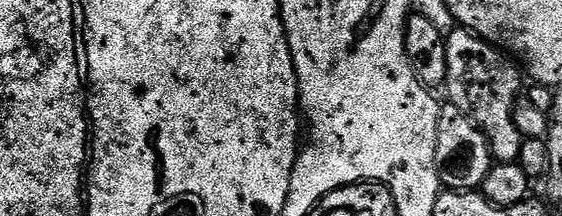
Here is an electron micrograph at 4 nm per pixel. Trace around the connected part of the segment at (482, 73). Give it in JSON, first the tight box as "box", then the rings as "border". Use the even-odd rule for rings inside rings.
{"box":[443,27,526,162],"border":[[[460,27],[449,32],[445,38],[445,46],[447,47],[447,79],[443,86],[443,93],[449,96],[446,97],[448,104],[459,107],[459,111],[463,111],[463,115],[467,115],[467,119],[471,119],[471,123],[475,123],[475,127],[479,127],[479,131],[483,131],[489,144],[489,150],[493,152],[494,162],[520,162],[521,148],[526,138],[521,136],[519,127],[515,127],[513,118],[513,105],[523,93],[523,87],[521,89],[523,73],[518,62],[512,56],[506,55],[498,49],[496,45],[491,45],[482,37],[477,37],[469,29]]]}

